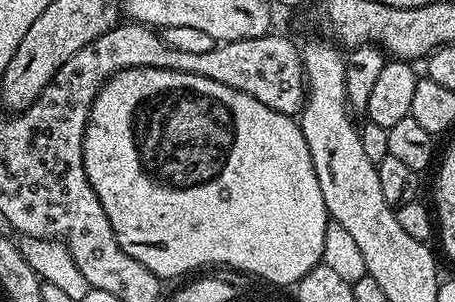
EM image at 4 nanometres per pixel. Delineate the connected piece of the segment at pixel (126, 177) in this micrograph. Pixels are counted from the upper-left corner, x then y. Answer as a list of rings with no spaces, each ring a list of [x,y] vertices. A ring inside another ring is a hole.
[[[151,66],[119,70],[94,97],[90,119],[86,122],[82,159],[86,179],[90,181],[90,187],[96,192],[112,224],[112,232],[116,232],[120,248],[128,252],[132,260],[140,260],[144,268],[160,279],[178,278],[197,266],[214,266],[219,262],[222,266],[234,266],[233,269],[238,272],[242,269],[258,270],[258,274],[266,274],[266,278],[277,276],[278,282],[292,282],[299,279],[298,274],[305,276],[313,266],[323,261],[325,232],[332,219],[326,212],[324,192],[320,192],[320,180],[316,180],[316,168],[312,164],[301,125],[291,115],[276,112],[268,108],[268,104],[260,104],[260,100],[248,96],[248,92],[228,88],[228,84],[220,84],[220,80]]]

